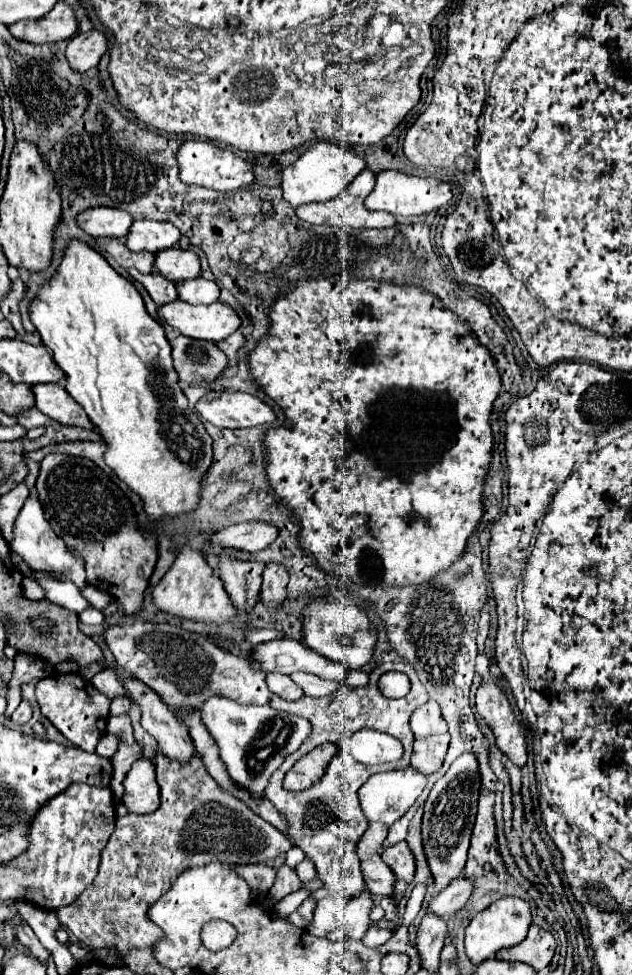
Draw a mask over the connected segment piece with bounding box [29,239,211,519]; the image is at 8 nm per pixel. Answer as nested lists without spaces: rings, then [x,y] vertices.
[[[71,239],[57,273],[47,279],[39,287],[37,297],[31,299],[29,317],[43,345],[65,371],[65,389],[87,411],[105,439],[105,463],[143,499],[147,515],[159,519],[163,515],[179,515],[195,509],[199,503],[201,479],[211,465],[211,437],[199,415],[187,407],[187,397],[173,369],[171,345],[163,327],[147,313],[135,285],[121,277],[101,253],[79,239]]]

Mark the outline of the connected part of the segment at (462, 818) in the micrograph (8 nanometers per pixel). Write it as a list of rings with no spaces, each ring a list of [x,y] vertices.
[[[463,753],[453,761],[449,771],[435,783],[423,813],[423,847],[427,855],[427,863],[431,867],[435,879],[435,891],[445,889],[453,879],[457,879],[465,867],[469,839],[477,815],[477,799],[479,799],[481,775],[475,753]]]

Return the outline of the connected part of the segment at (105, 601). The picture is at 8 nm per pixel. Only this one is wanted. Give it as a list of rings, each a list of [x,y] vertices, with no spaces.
[[[87,584],[85,589],[81,591],[81,594],[85,599],[89,599],[89,603],[91,603],[91,607],[95,607],[97,611],[103,611],[109,603],[111,603],[111,595],[107,595],[107,593],[103,593],[103,591],[99,591],[97,587],[93,587],[93,585]]]

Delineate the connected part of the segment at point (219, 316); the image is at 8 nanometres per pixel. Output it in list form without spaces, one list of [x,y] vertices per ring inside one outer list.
[[[177,299],[159,309],[159,319],[187,337],[213,343],[227,339],[241,325],[241,317],[233,307],[221,301],[213,305],[189,305]]]

